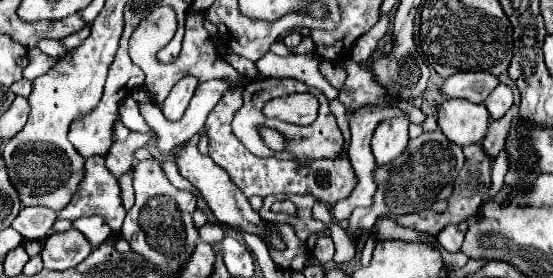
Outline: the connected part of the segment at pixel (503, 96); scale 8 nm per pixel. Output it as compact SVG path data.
M498 84L498 86L494 88L494 92L486 98L484 106L488 108L492 120L502 118L502 116L508 112L508 108L512 106L512 90L510 90L506 84Z

